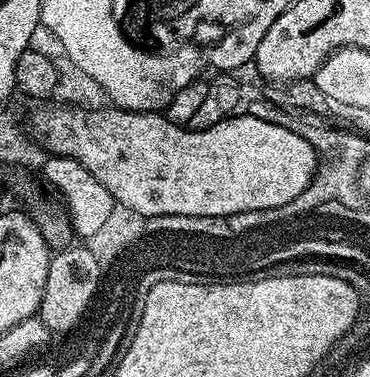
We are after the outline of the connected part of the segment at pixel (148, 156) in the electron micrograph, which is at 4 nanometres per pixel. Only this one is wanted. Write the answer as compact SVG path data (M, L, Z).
M48 104L52 105L33 115L31 136L49 154L82 163L82 167L110 191L113 201L141 215L230 217L236 213L278 209L292 205L316 176L318 149L302 135L279 126L267 116L228 117L206 130L193 130L169 121L159 112L130 113L119 107L83 109L81 106Z

